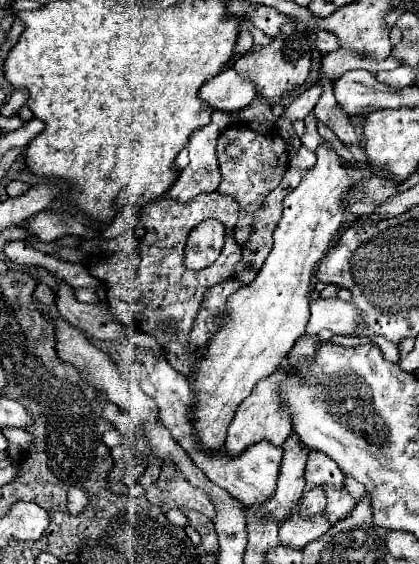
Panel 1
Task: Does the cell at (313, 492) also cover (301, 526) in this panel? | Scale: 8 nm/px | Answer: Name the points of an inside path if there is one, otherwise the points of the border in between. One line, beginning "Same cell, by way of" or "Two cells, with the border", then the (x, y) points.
Two cells, with the border (297, 512), (300, 512), (301, 516), (304, 517), (314, 516), (315, 514), (324, 512)

